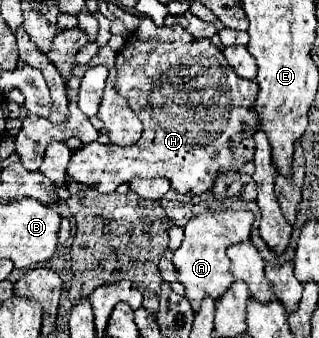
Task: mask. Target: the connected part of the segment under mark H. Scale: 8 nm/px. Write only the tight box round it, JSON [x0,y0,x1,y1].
[67,17,259,195]

